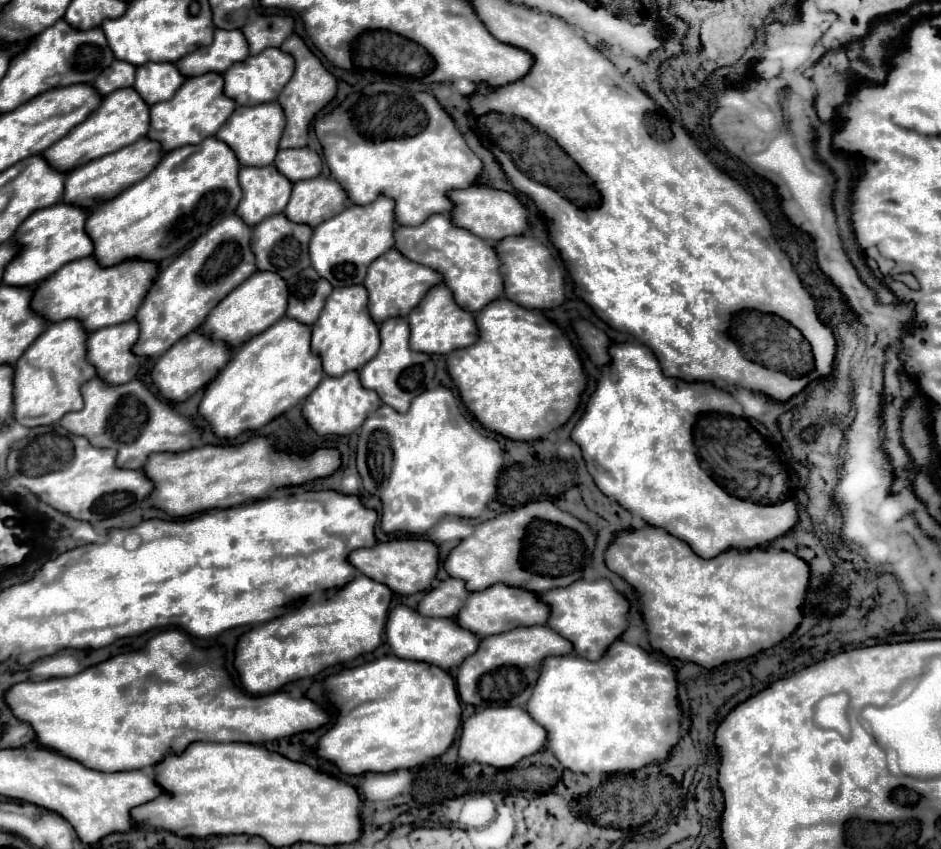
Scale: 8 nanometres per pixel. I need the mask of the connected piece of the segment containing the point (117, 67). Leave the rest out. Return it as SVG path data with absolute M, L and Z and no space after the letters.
M113 61L97 79L95 79L95 89L101 95L109 95L115 89L123 89L123 87L133 87L135 83L135 71L137 67L133 67L131 63L121 63L121 61Z

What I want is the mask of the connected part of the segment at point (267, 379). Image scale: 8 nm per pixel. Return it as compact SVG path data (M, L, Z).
M283 317L273 327L243 343L225 369L207 385L199 413L219 437L239 437L243 431L261 429L299 401L323 379L321 357L311 351L311 327Z

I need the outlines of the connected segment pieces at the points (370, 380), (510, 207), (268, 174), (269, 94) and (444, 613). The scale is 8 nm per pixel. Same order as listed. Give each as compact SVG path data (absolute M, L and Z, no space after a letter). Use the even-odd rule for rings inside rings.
M405 317L387 319L379 327L381 331L381 349L379 353L359 371L361 383L367 389L373 389L381 395L383 403L391 405L397 411L407 411L411 401L427 389L427 385L435 377L435 363L431 355L417 353L409 347L409 323Z
M473 185L469 189L451 191L449 197L455 201L451 219L459 227L469 229L471 233L475 233L477 237L481 237L489 243L499 243L505 237L519 237L531 227L529 219L527 219L527 207L523 203L519 203L519 199L513 193L489 189L485 185Z
M275 165L241 167L239 183L243 197L237 215L251 227L269 215L283 213L293 191L293 183Z
M269 47L261 55L251 55L223 73L225 95L235 99L239 105L257 105L257 103L275 101L277 95L281 93L281 87L285 87L285 83L293 77L293 71L295 71L293 55L285 55L285 51L277 47Z
M445 579L437 583L423 601L419 603L417 611L425 617L453 617L461 611L469 597L465 581L461 579Z

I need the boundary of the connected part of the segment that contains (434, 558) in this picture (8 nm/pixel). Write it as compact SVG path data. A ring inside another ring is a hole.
M393 539L387 543L377 543L369 549L357 549L353 551L353 555L349 555L349 561L363 575L389 585L395 593L411 595L433 587L439 571L439 547L425 539Z

